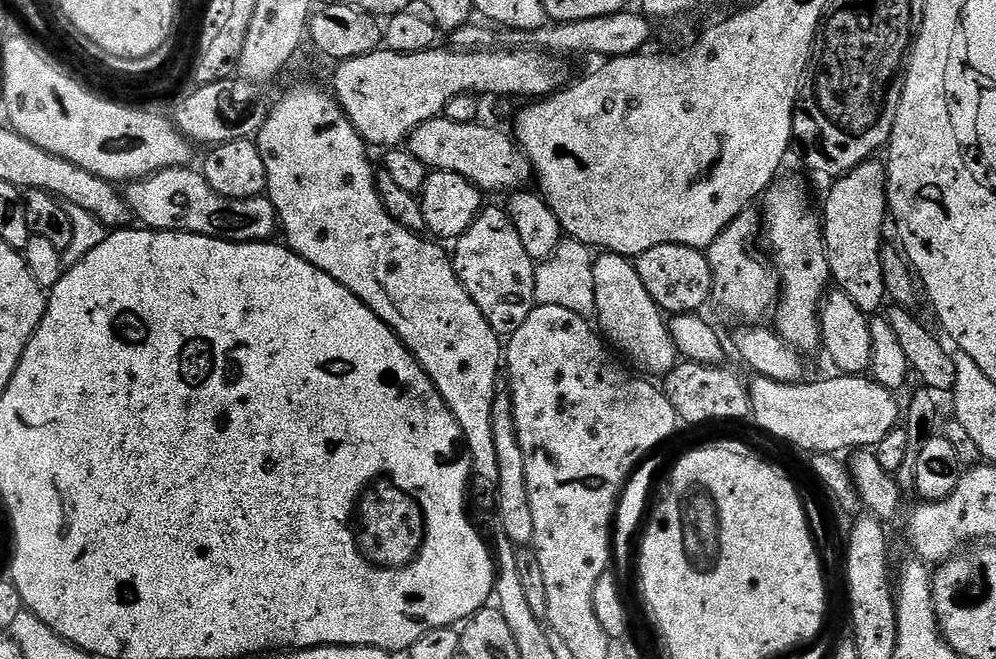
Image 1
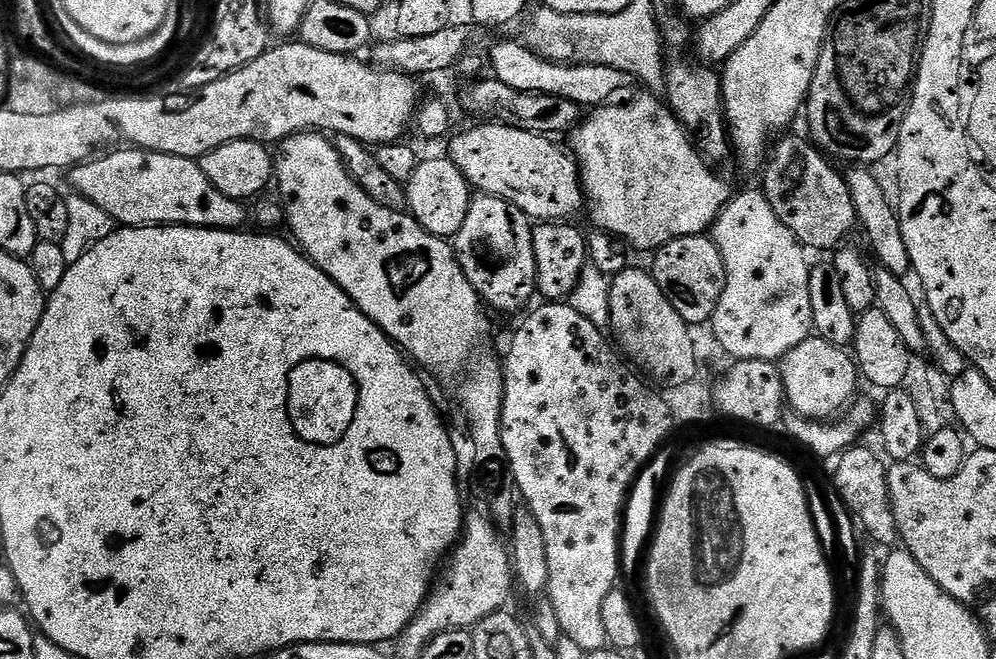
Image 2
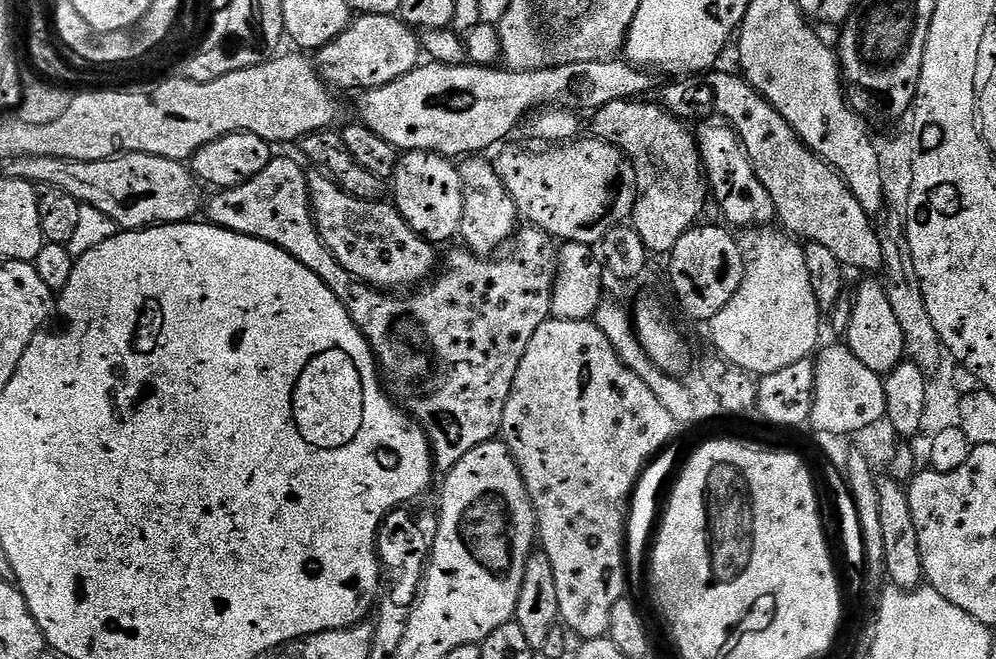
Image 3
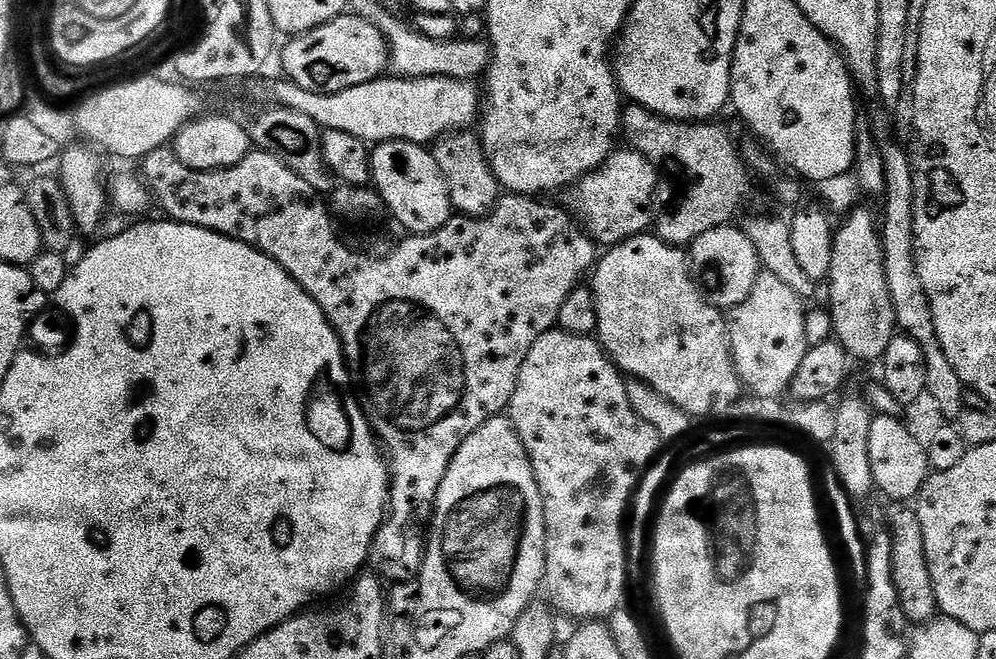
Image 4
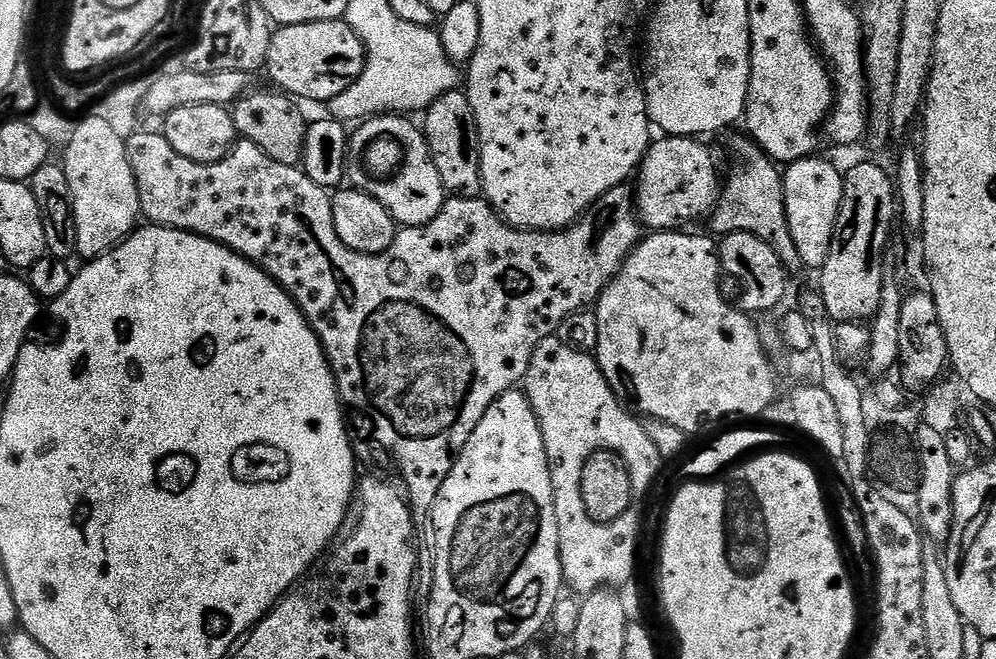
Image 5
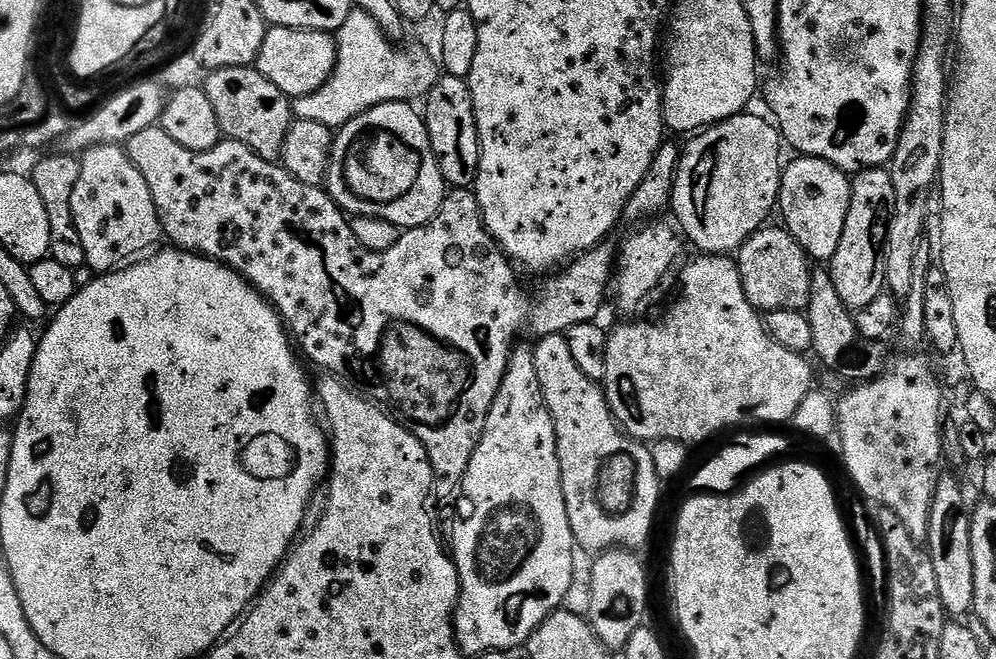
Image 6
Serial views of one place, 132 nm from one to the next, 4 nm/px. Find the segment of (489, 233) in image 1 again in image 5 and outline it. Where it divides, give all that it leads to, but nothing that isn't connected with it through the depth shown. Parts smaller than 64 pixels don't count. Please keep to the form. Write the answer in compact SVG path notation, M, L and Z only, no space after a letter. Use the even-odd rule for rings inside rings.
M457 90L442 94L423 113L422 131L432 155L438 178L442 178L445 193L462 198L477 199L481 195L480 135L474 122L474 110L468 101L467 91Z

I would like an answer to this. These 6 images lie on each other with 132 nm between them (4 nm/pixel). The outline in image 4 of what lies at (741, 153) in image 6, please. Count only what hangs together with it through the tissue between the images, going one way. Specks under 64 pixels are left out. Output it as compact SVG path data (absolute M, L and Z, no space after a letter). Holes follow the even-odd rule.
M635 150L628 152L613 151L607 162L600 168L595 168L586 174L577 184L567 189L567 207L582 221L582 227L597 245L611 246L629 240L631 236L647 233L653 227L652 203L656 200L656 172L657 165L653 164L647 156Z

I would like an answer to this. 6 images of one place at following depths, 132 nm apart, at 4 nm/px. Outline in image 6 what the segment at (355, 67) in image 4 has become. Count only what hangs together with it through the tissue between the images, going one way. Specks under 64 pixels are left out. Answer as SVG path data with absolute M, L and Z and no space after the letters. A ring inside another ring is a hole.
M269 27L262 42L260 53L256 56L255 67L282 94L289 98L309 96L319 90L328 81L332 66L336 63L336 42L329 33L311 32L305 28Z

